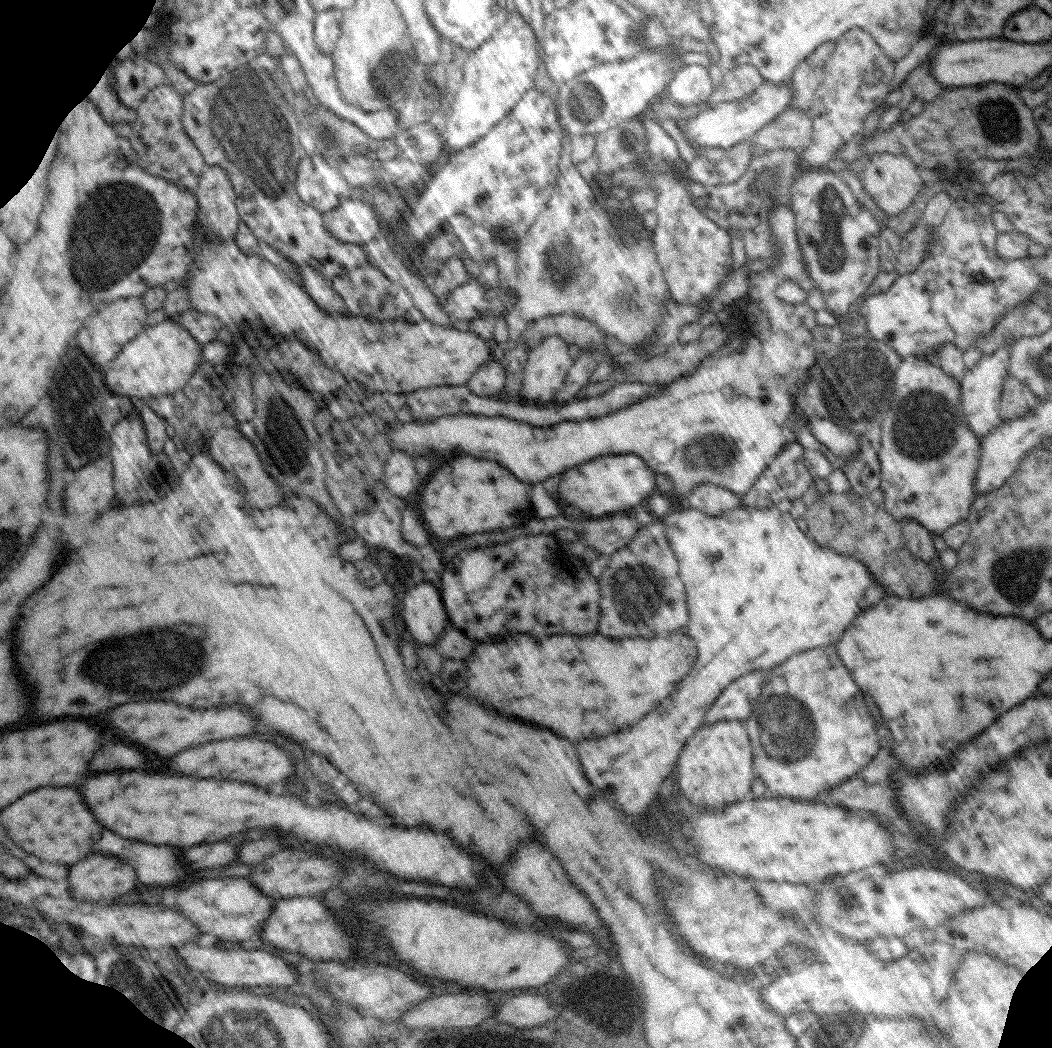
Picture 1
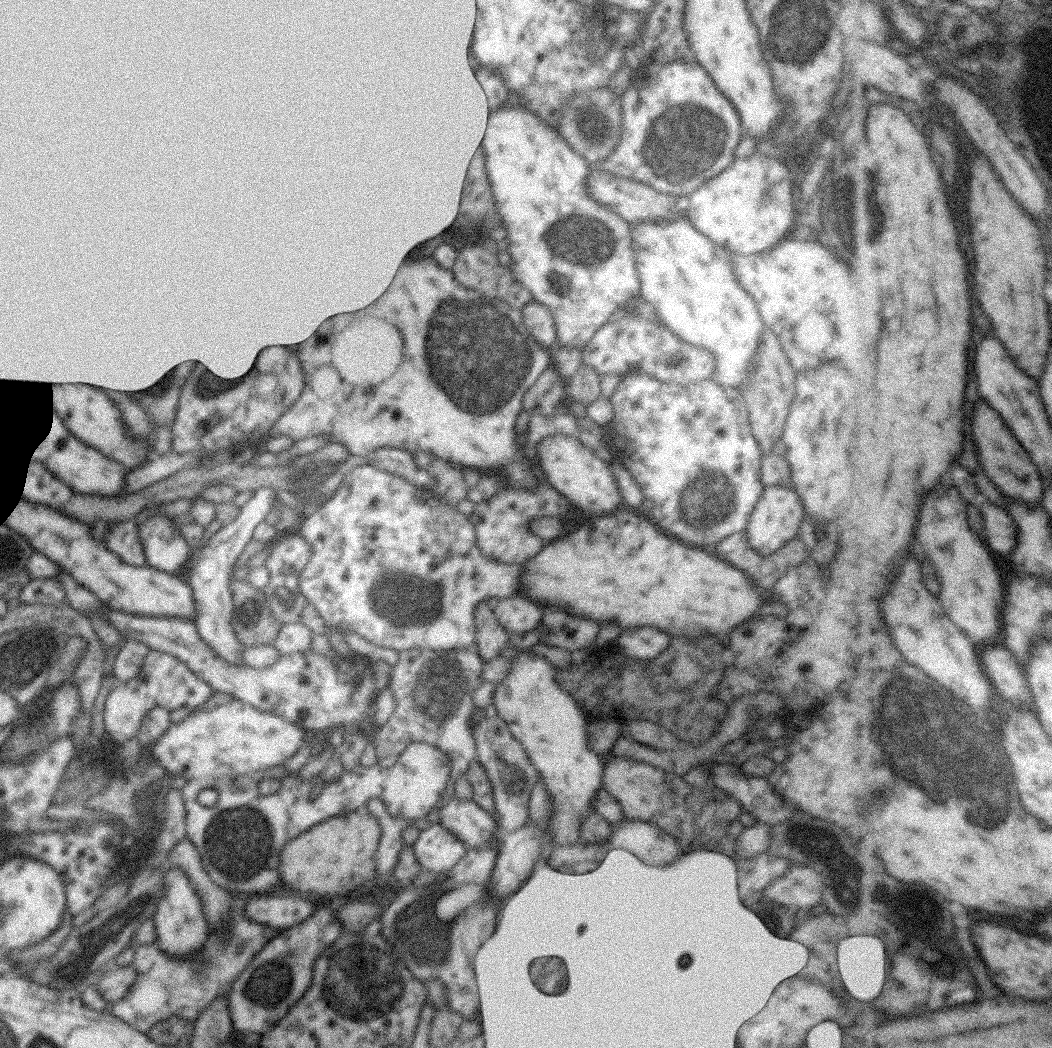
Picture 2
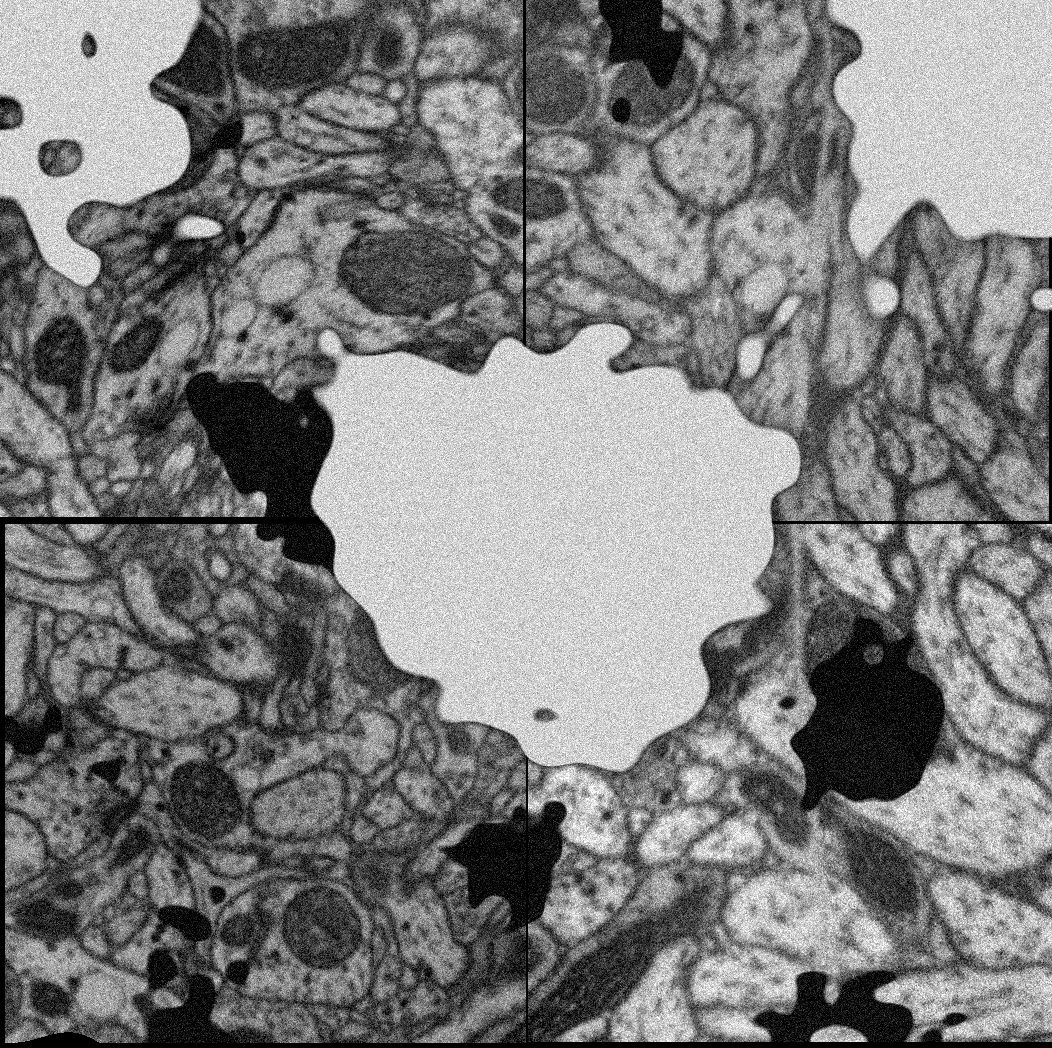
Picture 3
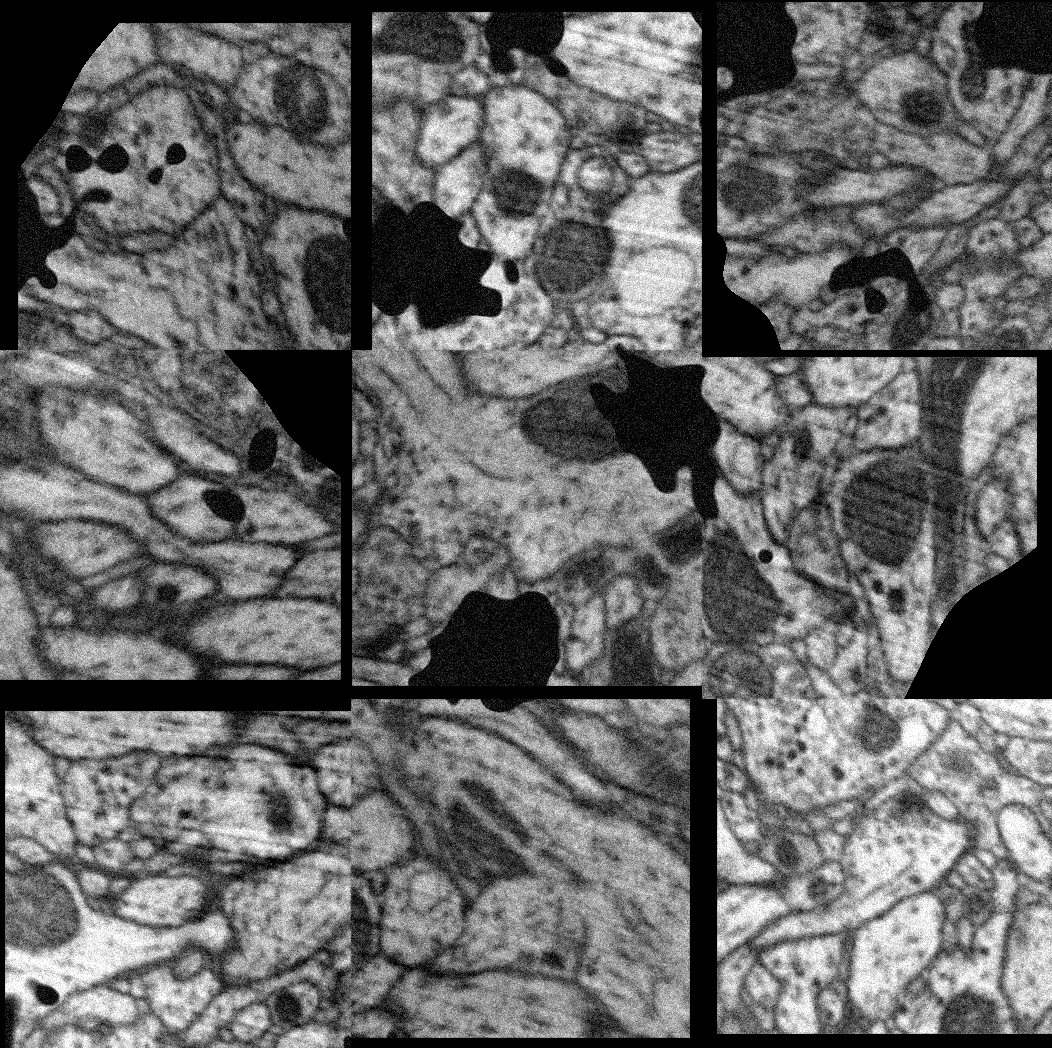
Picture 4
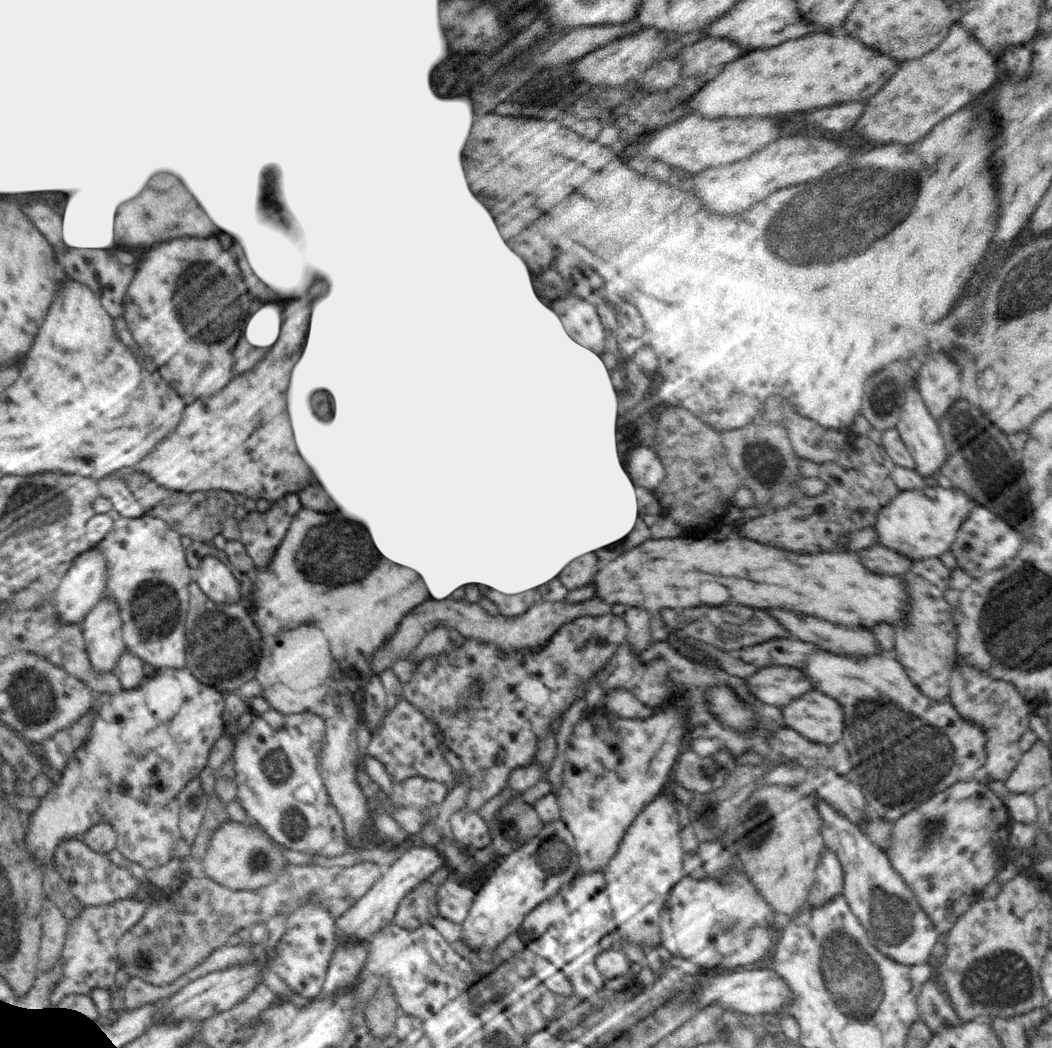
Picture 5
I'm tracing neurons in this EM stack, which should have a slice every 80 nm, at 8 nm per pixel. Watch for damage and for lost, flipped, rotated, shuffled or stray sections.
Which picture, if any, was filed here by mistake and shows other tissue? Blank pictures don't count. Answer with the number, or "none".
none

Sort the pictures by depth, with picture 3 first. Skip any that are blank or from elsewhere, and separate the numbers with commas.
3, 2, 4, 5, 1

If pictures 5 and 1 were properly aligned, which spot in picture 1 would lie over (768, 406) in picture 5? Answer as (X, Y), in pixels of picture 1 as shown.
(266, 500)

